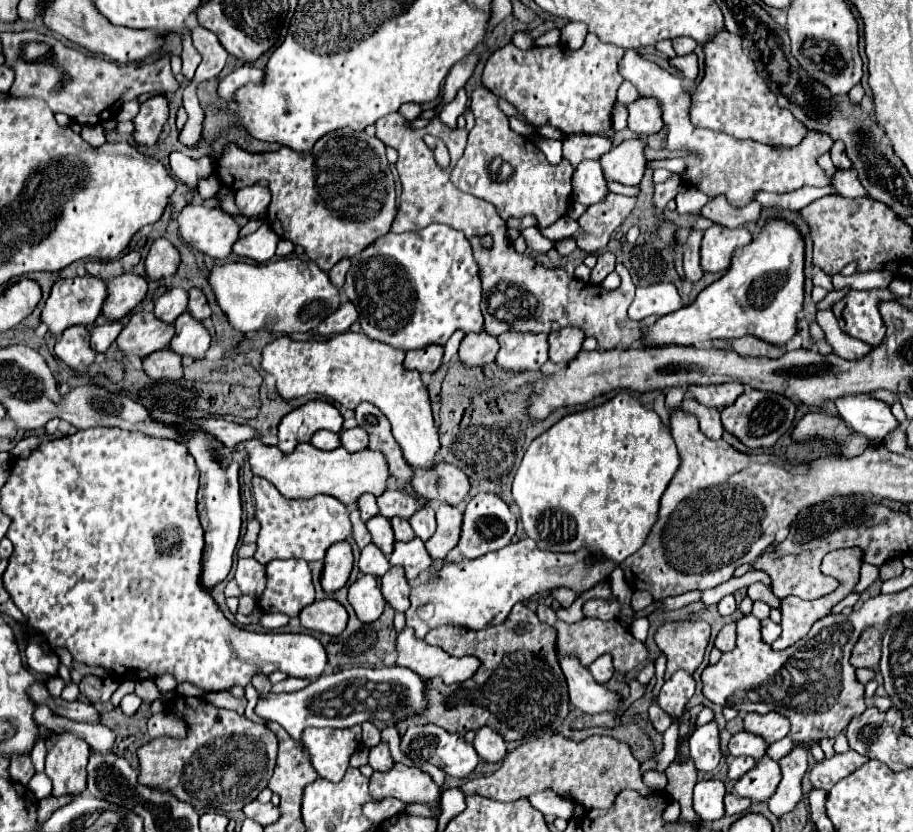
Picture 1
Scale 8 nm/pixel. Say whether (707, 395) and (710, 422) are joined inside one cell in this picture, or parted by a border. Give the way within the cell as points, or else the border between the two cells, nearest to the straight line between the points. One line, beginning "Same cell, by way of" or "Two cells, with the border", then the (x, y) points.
Two cells, with the border (687, 396), (693, 397), (695, 400), (697, 400), (697, 402), (703, 404), (703, 406), (713, 407), (717, 409)

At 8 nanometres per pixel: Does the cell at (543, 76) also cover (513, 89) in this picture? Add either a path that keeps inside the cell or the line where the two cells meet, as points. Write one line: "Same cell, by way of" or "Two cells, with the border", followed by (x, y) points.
Same cell, by way of (530, 85)

